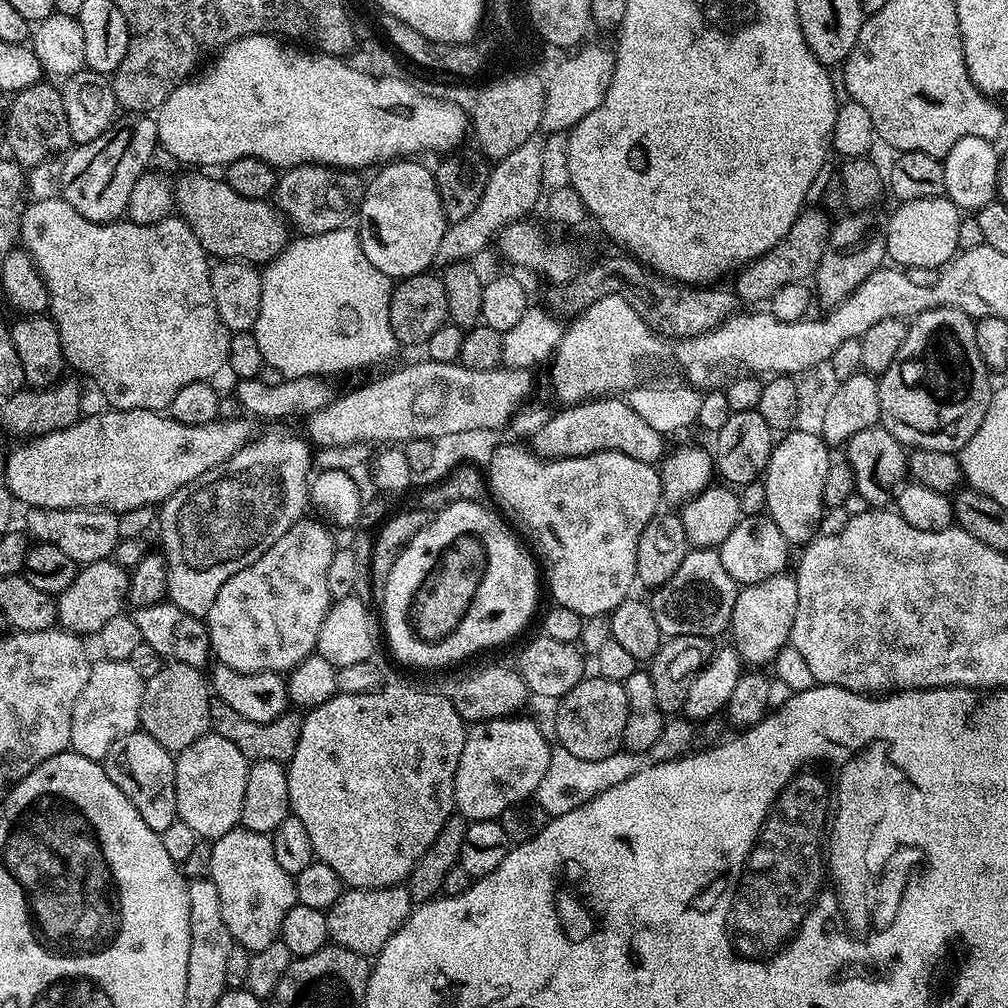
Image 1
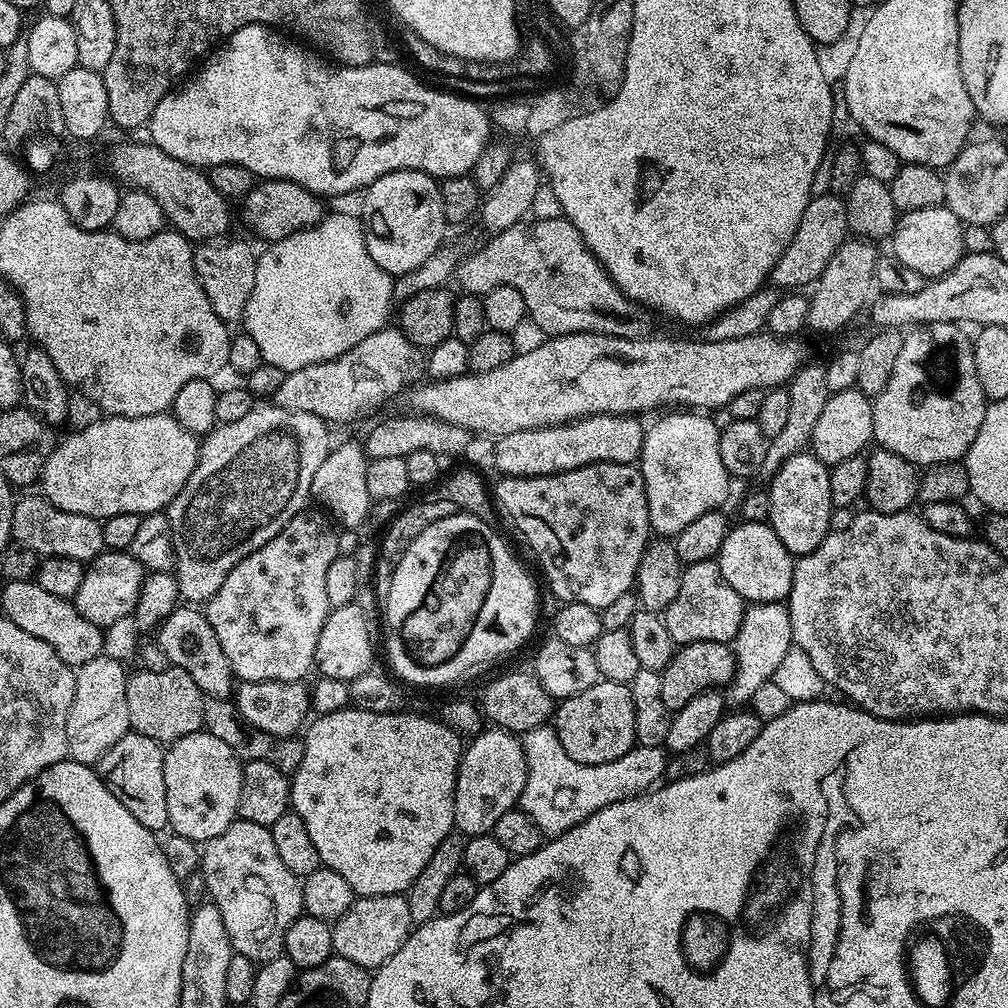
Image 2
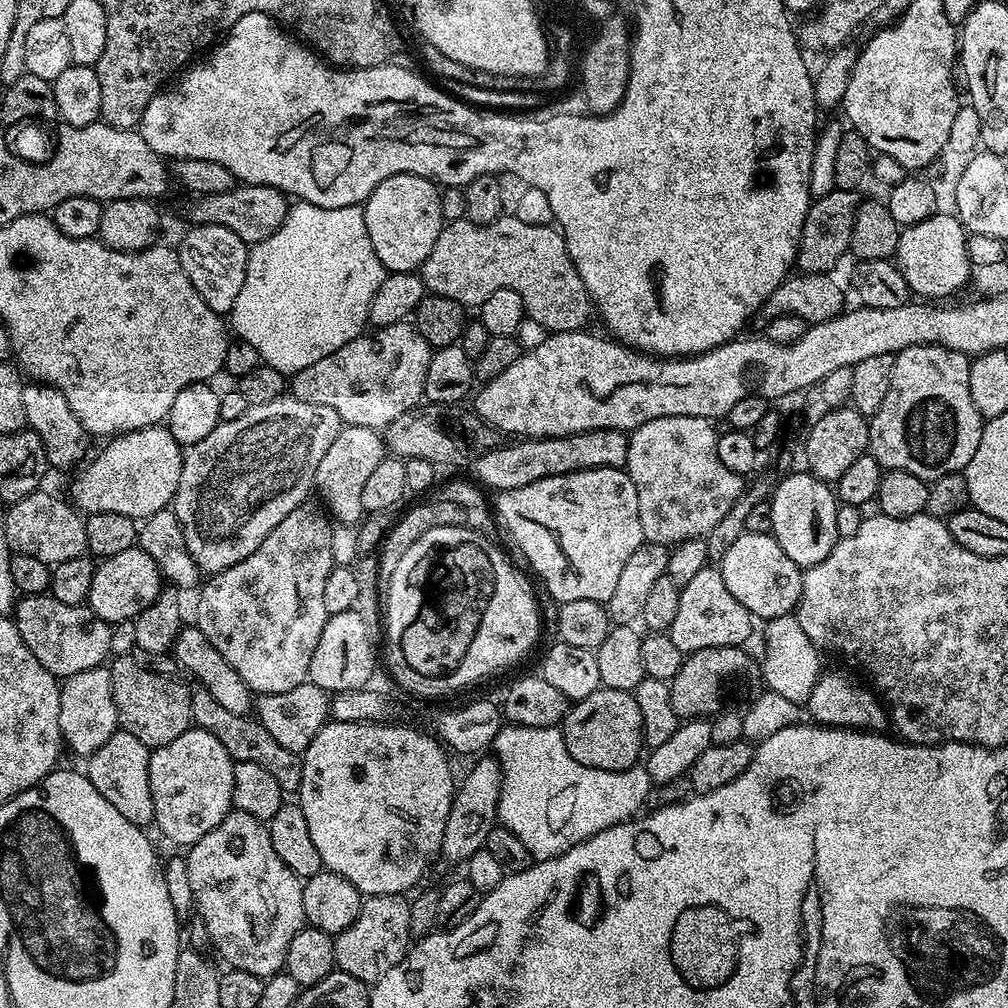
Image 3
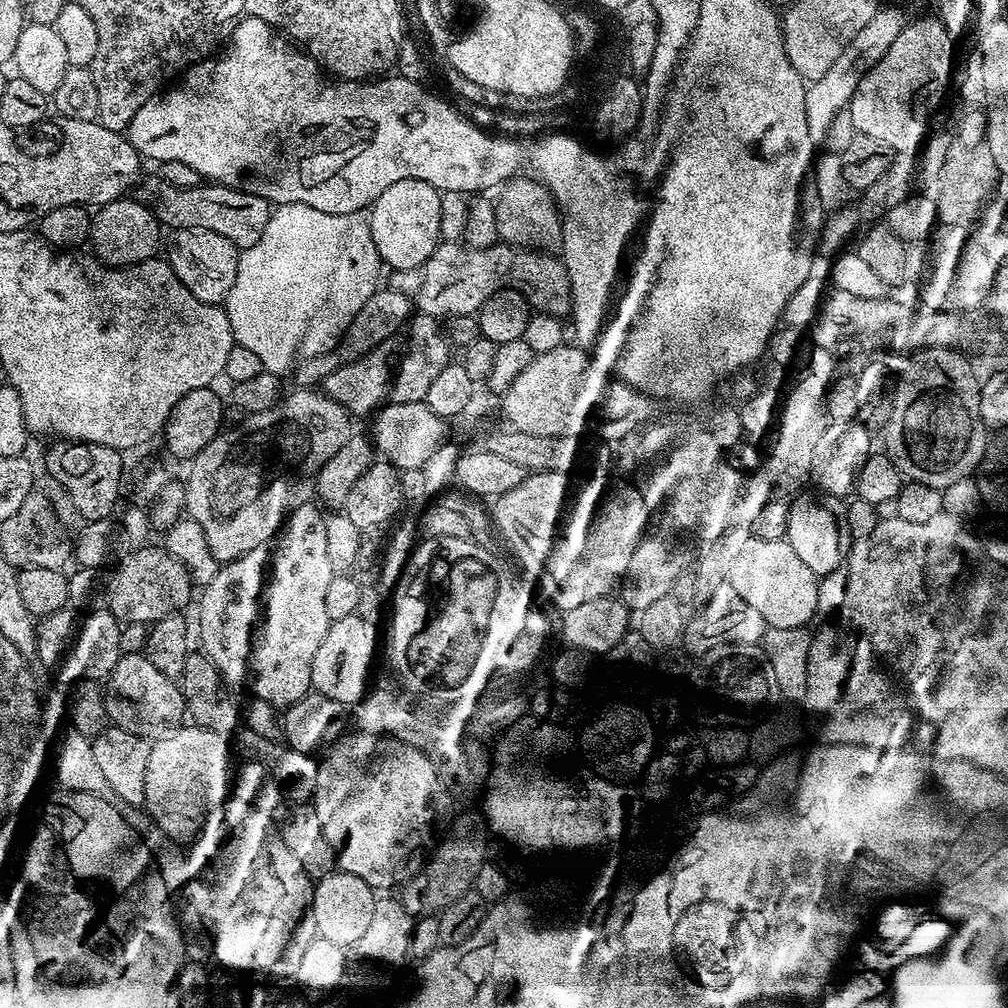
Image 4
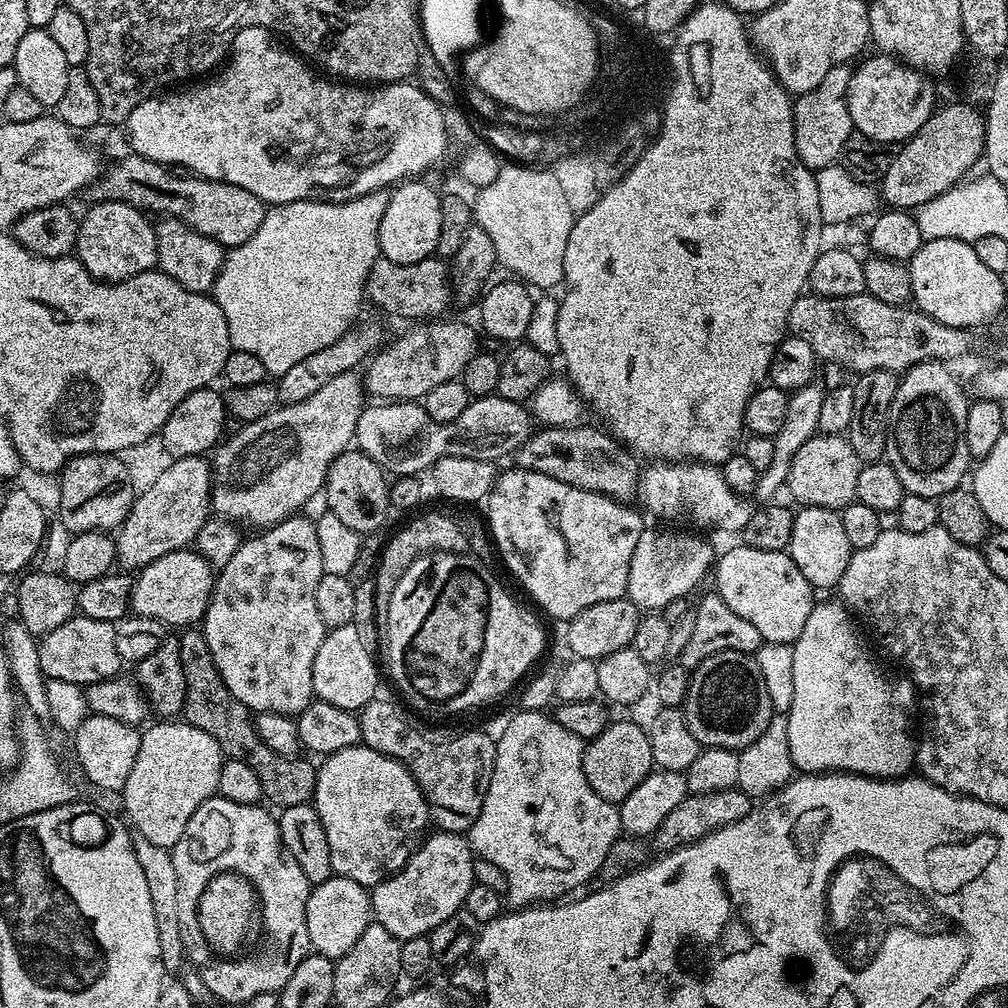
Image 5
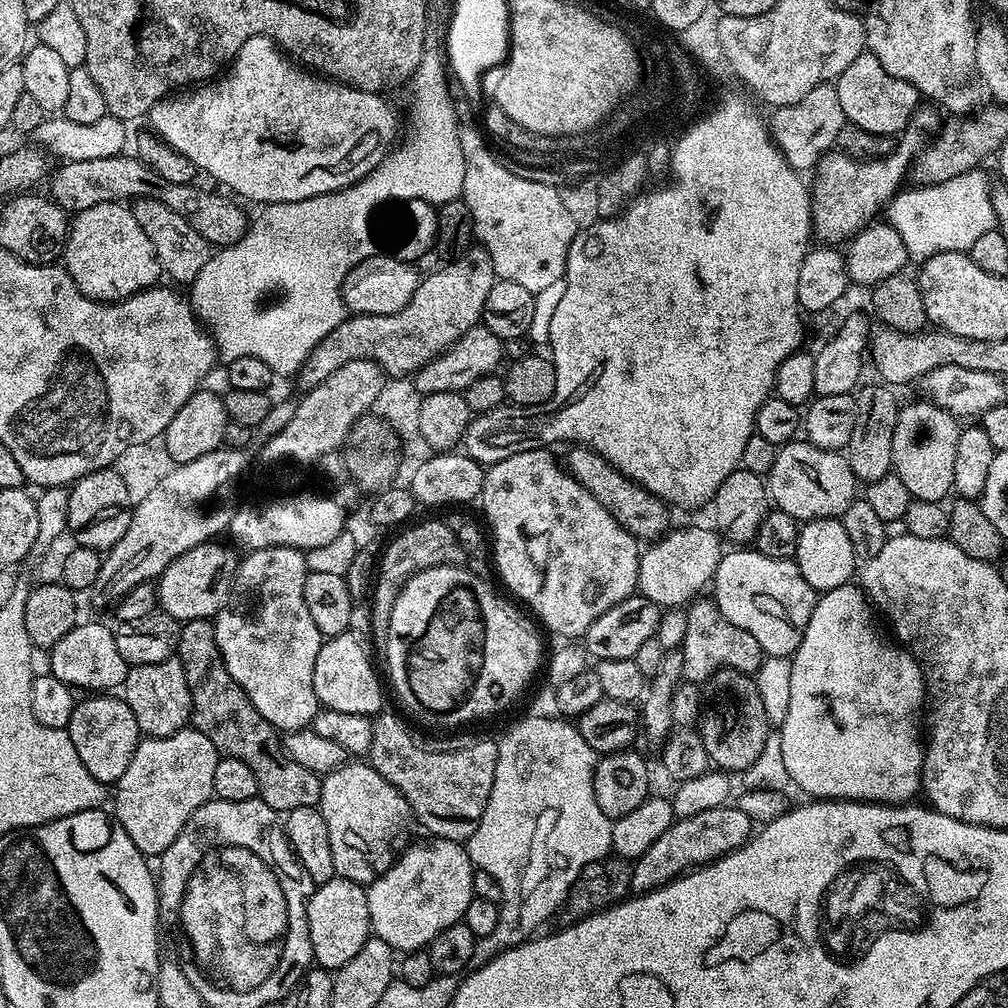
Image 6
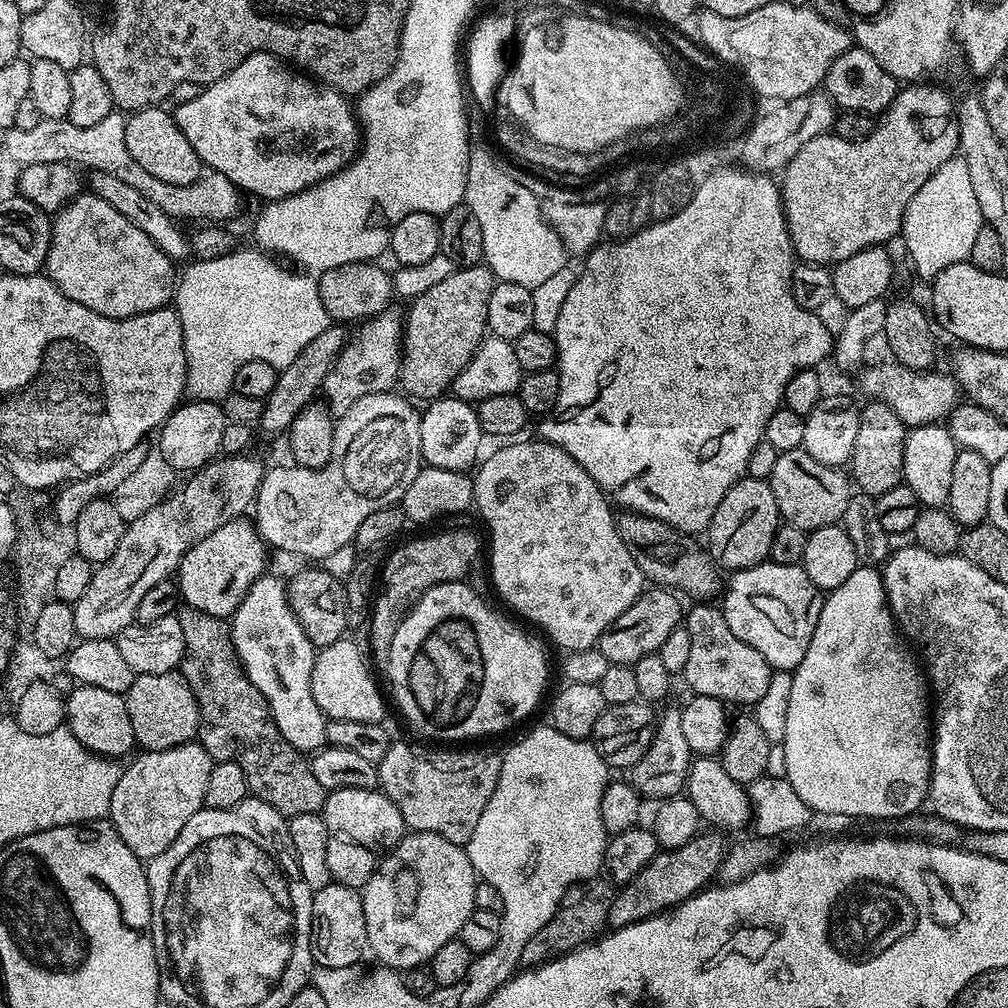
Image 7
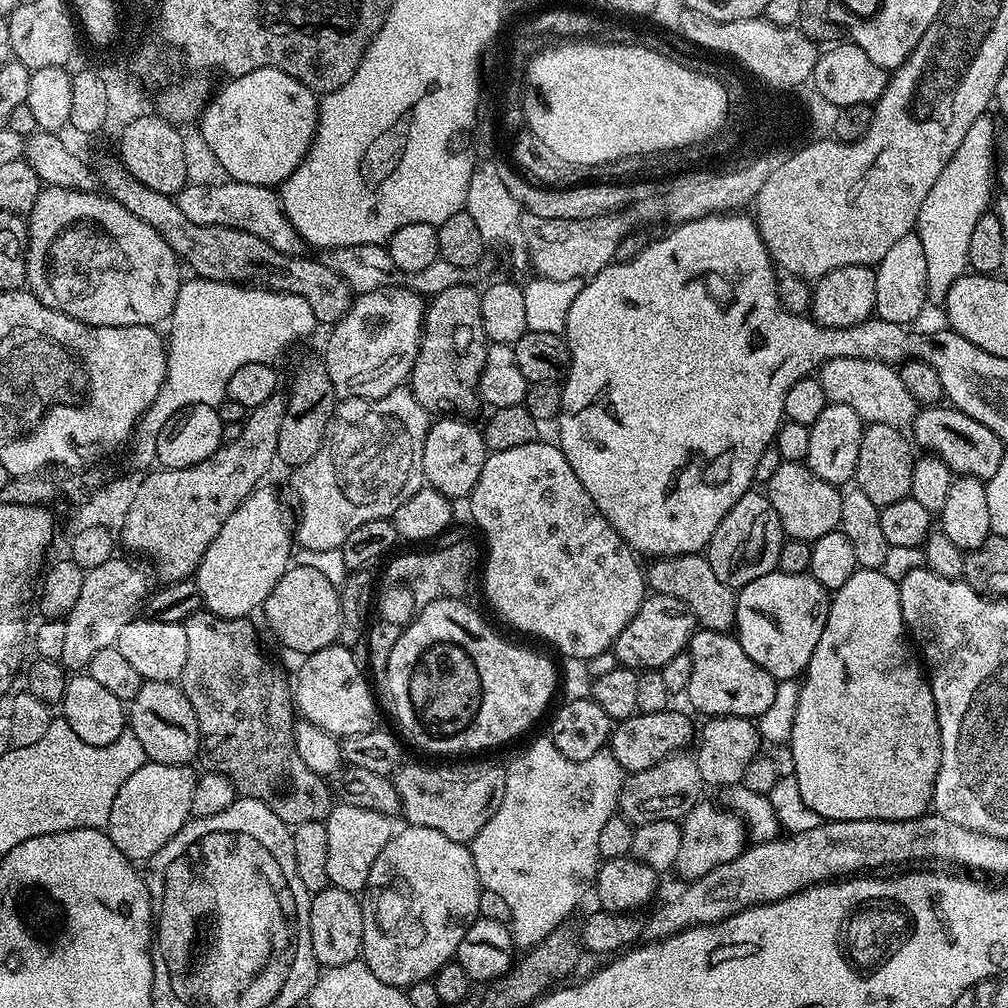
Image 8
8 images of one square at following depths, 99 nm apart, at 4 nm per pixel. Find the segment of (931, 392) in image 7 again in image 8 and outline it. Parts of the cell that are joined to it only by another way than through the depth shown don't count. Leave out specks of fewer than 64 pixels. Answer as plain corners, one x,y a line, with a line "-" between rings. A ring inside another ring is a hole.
834,358
819,369
818,379
833,404
845,404
868,424
885,424
901,430
907,429
916,417
918,401
902,382
899,371
881,360
862,358

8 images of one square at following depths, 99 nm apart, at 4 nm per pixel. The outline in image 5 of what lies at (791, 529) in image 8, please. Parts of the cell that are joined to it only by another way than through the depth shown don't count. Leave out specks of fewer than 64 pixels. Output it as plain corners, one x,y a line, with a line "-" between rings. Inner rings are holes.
843,435
811,436
806,446
802,446
802,450
798,450
798,454
794,454
790,462
786,492
789,492
800,506
842,509
856,500
856,487
861,467
861,460
854,454
854,450

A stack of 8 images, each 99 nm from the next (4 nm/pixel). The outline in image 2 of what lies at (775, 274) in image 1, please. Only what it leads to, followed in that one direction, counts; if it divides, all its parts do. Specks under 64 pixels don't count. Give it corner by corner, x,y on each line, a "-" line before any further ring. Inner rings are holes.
835,194
813,196
802,214
802,222
798,222
798,230
794,230
794,238
790,238
782,258
778,258
778,262
772,268
771,283
780,290
807,289
816,283
822,270
826,270
828,260
834,258
834,254
844,245
848,235
844,200

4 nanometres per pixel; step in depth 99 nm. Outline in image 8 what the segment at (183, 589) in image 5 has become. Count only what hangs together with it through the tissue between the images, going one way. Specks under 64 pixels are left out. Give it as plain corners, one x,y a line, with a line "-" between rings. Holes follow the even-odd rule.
257,487
256,491
242,502
242,506
238,506
238,510
234,510
234,514
226,518
222,530
218,530
218,538
210,542
202,562
195,570
194,583
200,592
203,607
215,616
251,617
253,615
251,612
255,608
257,611
263,605
270,590
274,590
278,578
282,578
284,571
290,567
290,561
294,556
294,530
290,524
288,526
288,518
284,514
284,506
279,498
270,489
264,487

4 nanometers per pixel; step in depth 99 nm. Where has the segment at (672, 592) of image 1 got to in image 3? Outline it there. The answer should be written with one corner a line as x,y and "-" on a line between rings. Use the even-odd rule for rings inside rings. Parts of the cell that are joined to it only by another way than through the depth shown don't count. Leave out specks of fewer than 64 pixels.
709,566
698,570
698,574
694,574
694,578
690,578
690,582
681,587
678,610
667,634
674,646
686,654
718,646
735,648
747,645
752,623
752,613
746,610
746,606
742,606
742,602
738,602
738,598
734,598
734,594
730,594
730,590
726,590
726,582
719,567

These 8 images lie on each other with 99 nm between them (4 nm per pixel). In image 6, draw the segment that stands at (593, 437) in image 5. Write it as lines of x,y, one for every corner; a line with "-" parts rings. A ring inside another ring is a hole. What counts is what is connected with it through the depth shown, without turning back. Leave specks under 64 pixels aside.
583,446
569,448
572,449
568,452
566,471
587,492
594,494
594,498
598,498
598,502
602,502
602,506
606,506
606,510
610,510
614,522
618,522
640,542
658,540
669,531
668,512
670,512
670,508
663,500
650,494
650,490
646,490
638,482
626,478
626,474
622,474
613,464
606,462
606,458
602,458
602,454
598,454
594,449

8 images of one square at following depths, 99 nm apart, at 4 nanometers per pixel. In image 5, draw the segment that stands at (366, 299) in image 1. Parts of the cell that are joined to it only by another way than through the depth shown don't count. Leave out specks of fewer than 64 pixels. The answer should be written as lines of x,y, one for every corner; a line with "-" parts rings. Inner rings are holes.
384,190
360,196
356,199
360,206
354,208
350,216
346,216
346,222
342,222
342,216
340,216
340,222
336,222
336,224
334,224
334,220
326,220
326,205
329,203
326,200
299,200
298,202
269,207
262,218
262,226
258,226
254,238
250,238
250,242
242,242
242,246
231,249
225,255
224,265
220,268
218,278
210,293
212,299
218,302
218,306
222,306
222,314
226,314
233,349
246,350
246,354
254,354
254,358
261,360
262,366
266,366
266,370
273,377
279,378
286,374
286,370
289,370
290,366
294,366
296,362
301,362
302,358
307,358
310,354
315,354
342,338
349,328
357,323
360,316
358,315
360,303
363,305
366,300
364,283
370,274
370,266
374,266
374,262
380,256
378,226
382,222
382,214
386,214
388,197
389,193

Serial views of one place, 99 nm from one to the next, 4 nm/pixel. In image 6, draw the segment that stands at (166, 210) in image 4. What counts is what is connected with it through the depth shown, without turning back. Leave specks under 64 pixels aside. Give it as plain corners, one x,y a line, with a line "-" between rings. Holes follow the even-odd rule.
121,154
110,158
86,158
86,162
70,160
61,163
59,167
60,169
57,172
55,169
50,176
50,181
52,180
50,196
54,203
66,213
75,214
82,210
90,210
90,206
98,206
102,202
114,204
117,202
131,202
138,198
154,198
154,202
163,202
166,206
170,206
170,210
174,210
174,214
182,214
182,218
186,218
186,222
190,222
190,226
194,226
194,230
198,230
198,234
202,234
202,238
206,238
209,245
233,244
248,232
250,216
247,216
235,204
237,201
231,195
225,194
223,191
220,191
221,193
207,192
204,188
196,188
195,183
166,182
166,178
162,178
162,174
154,174
154,170
150,170
150,166
146,166
135,155

